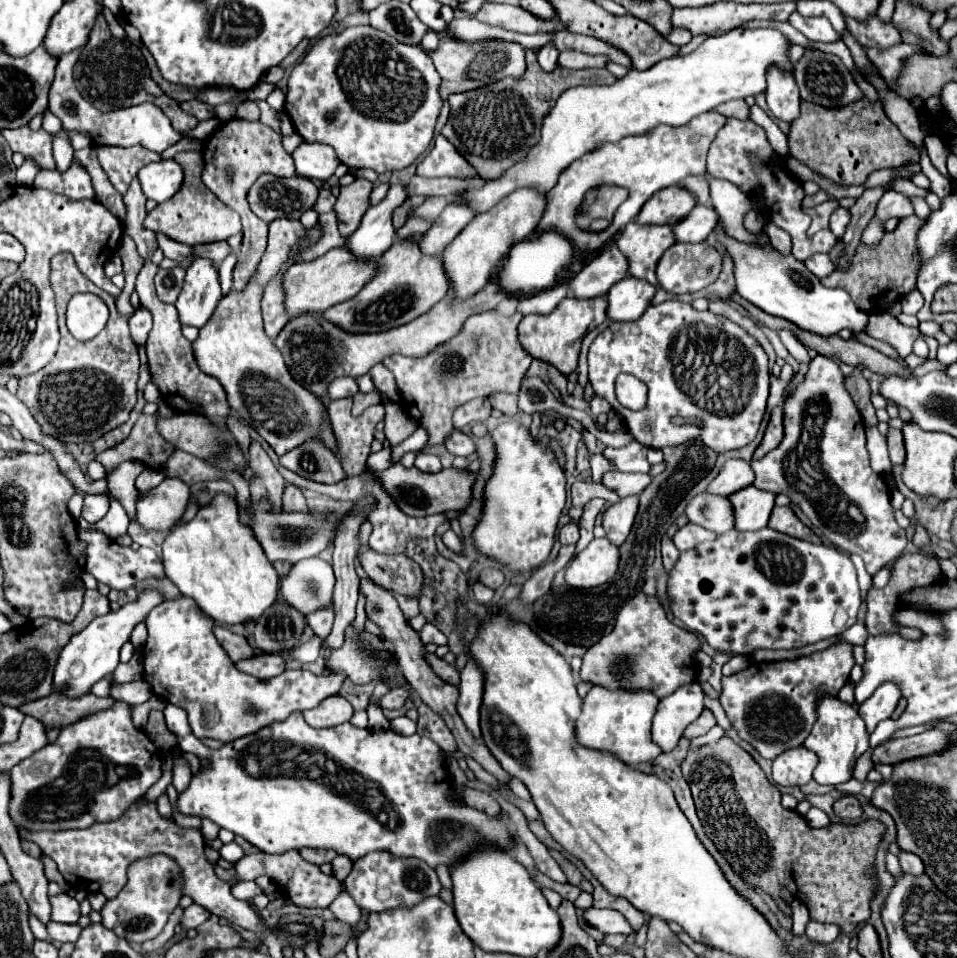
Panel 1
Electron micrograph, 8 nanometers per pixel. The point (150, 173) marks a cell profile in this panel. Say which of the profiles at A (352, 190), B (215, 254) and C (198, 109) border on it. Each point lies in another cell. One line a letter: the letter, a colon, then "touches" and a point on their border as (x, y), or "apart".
A: apart
B: apart
C: apart

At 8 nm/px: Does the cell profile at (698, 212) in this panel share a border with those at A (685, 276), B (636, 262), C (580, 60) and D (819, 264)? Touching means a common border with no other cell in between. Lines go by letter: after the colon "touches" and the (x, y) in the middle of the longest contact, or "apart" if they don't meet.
A: touches (690, 242)
B: touches (673, 235)
C: apart
D: apart

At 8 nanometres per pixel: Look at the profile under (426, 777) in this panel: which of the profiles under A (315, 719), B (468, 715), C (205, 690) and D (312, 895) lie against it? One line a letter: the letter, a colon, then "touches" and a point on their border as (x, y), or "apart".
A: touches (321, 727)
B: apart
C: touches (264, 726)
D: touches (277, 853)

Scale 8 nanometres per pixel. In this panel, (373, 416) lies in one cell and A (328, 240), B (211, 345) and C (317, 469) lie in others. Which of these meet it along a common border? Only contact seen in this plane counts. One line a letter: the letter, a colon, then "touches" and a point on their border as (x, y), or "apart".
A: apart
B: touches (331, 428)
C: touches (339, 463)

